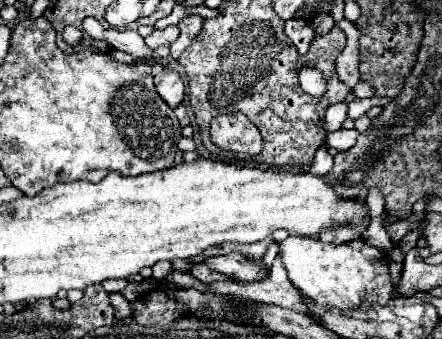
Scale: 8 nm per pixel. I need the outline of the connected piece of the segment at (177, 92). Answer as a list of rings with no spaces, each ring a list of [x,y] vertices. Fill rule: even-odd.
[[[166,69],[154,77],[154,85],[158,95],[168,103],[168,107],[178,107],[184,99],[184,83],[174,69]]]

